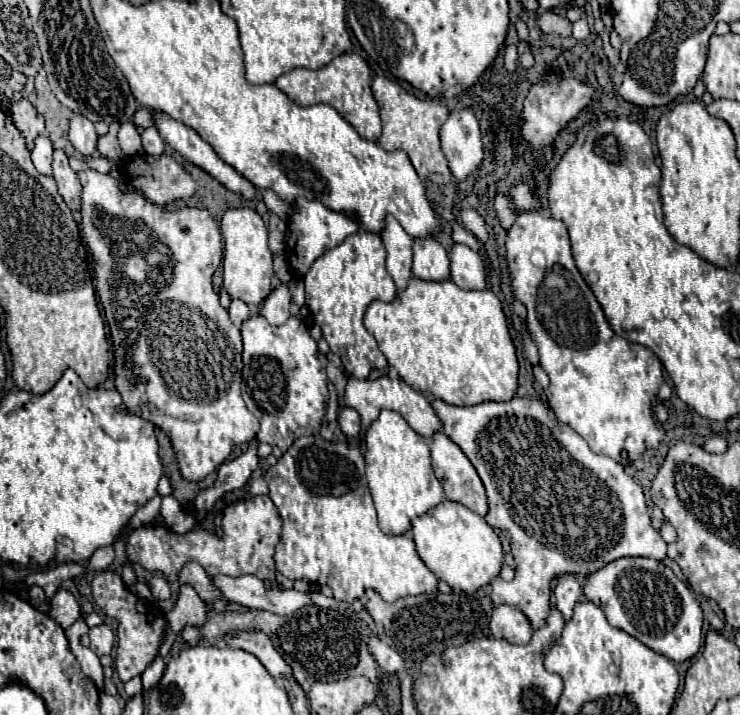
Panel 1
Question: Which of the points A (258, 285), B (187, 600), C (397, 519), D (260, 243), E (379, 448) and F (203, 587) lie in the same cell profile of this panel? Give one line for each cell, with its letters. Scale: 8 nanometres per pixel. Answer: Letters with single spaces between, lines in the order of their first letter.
A D
B
C E
F

